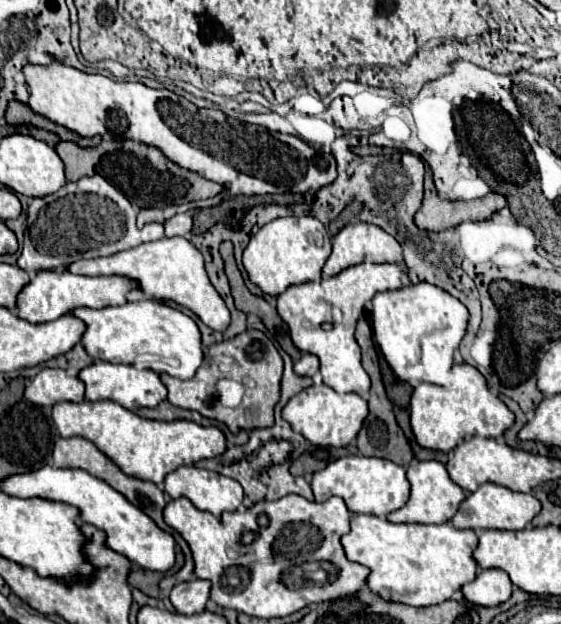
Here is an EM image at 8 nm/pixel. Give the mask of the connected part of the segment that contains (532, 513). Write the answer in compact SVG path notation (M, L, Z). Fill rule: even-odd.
M484 483L478 491L470 493L462 503L458 513L452 517L452 525L456 529L506 529L506 531L520 531L524 529L536 515L540 513L540 501L528 493L516 493L506 487Z

